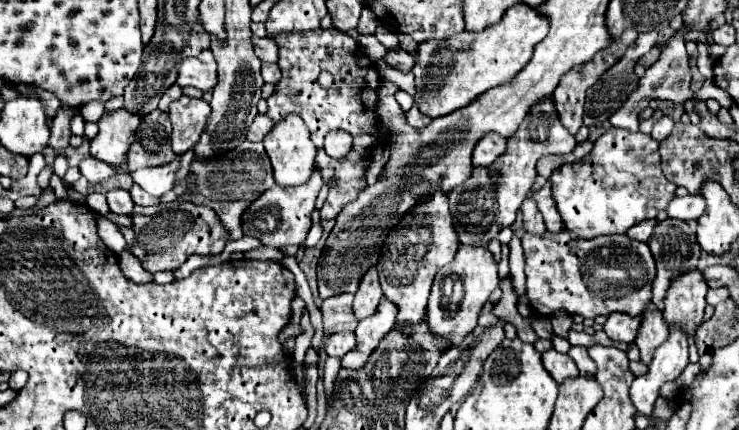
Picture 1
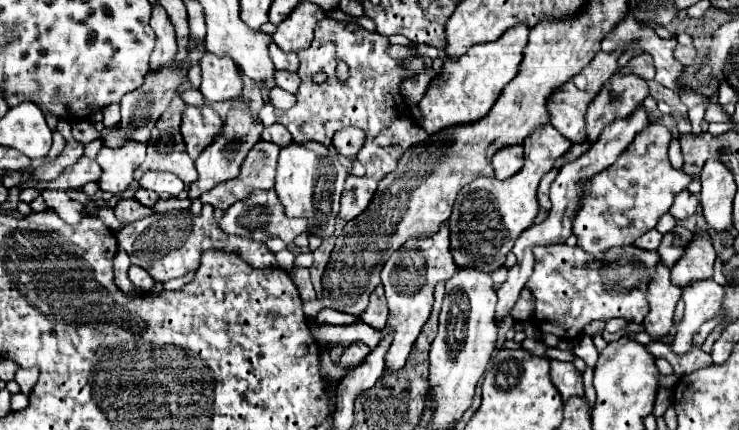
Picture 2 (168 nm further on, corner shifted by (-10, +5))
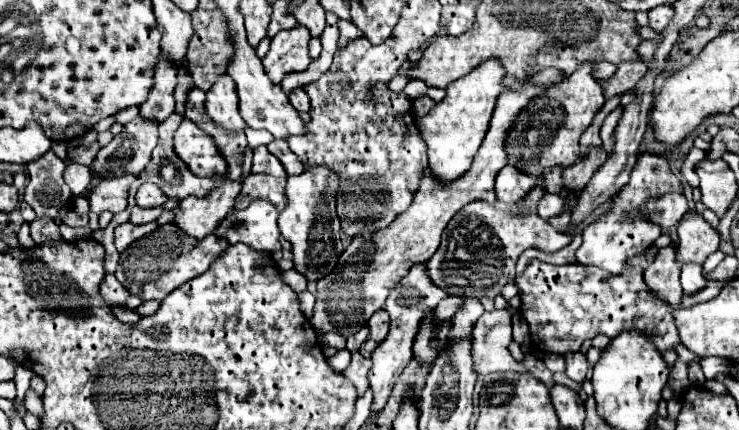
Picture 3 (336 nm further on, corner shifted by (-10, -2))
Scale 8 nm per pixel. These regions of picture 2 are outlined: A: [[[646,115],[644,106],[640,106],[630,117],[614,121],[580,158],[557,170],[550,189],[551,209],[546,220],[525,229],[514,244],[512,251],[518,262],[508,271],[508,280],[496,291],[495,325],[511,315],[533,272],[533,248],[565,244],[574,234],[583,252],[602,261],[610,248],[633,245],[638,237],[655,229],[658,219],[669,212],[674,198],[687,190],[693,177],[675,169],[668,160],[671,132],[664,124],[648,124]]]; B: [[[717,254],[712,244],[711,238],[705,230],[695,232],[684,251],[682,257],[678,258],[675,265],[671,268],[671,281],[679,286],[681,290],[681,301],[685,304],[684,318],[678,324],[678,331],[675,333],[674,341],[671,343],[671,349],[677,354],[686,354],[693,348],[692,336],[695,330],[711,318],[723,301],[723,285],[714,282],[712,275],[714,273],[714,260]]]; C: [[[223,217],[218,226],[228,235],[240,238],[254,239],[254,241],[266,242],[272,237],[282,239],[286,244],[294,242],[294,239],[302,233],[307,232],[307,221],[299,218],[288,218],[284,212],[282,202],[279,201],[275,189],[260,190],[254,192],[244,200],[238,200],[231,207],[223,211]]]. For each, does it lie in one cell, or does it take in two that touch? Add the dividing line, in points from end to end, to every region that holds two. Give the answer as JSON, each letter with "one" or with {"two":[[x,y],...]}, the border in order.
{"A":{"two":[[649,124],[612,164],[583,185],[583,202],[572,218],[573,233]]},"B":{"two":[[711,278],[691,280],[680,289]]},"C":"one"}

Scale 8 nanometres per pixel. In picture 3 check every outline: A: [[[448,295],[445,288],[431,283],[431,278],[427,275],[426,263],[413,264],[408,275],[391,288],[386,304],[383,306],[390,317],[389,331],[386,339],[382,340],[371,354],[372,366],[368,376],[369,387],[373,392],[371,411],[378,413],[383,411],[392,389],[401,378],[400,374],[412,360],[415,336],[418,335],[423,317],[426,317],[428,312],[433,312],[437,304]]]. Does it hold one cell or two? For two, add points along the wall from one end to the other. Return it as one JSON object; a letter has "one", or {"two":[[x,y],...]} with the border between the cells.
{"A":"one"}

